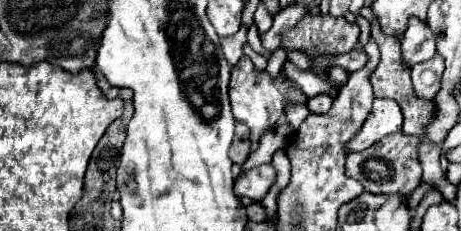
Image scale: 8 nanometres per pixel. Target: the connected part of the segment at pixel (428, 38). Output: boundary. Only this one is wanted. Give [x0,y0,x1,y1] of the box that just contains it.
[400,17,436,67]

